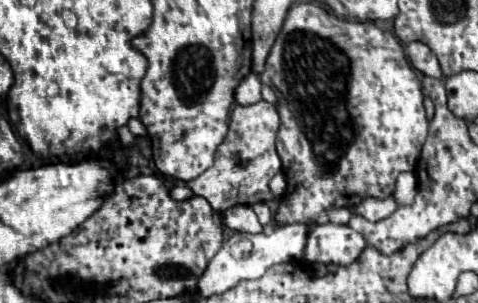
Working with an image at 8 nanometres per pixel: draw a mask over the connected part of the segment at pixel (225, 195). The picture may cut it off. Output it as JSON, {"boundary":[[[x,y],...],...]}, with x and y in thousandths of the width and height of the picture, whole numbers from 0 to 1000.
{"boundary":[[[550,327],[525,353],[496,347],[483,373],[479,439],[471,465],[454,485],[446,551],[433,558],[412,591],[395,597],[391,604],[395,624],[408,644],[429,650],[437,677],[458,703],[467,703],[483,677],[500,677],[500,670],[529,677],[538,663],[554,663],[554,657],[533,657],[533,650],[559,650],[563,644],[559,611],[567,584],[588,571],[588,525],[575,498],[575,452],[579,452],[584,413],[588,399],[584,399],[584,373],[575,347]]]}

